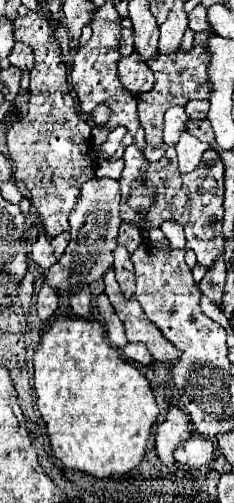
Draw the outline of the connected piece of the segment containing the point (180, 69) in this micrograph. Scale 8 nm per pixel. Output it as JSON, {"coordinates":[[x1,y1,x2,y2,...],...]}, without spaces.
{"coordinates":[[204,31,204,33,196,33,194,37,194,45,190,51,174,51,170,55,160,55,154,57,154,61,150,61,150,69,154,73,154,87,148,93,140,93,138,95,138,117,140,117,140,125,146,131,146,143,152,147,162,145,162,125,164,125,164,113,172,107,172,105,186,105,190,99,210,99,210,91,212,85,208,81,208,63,210,63,210,55,208,55,208,37,212,35,212,31]]}

